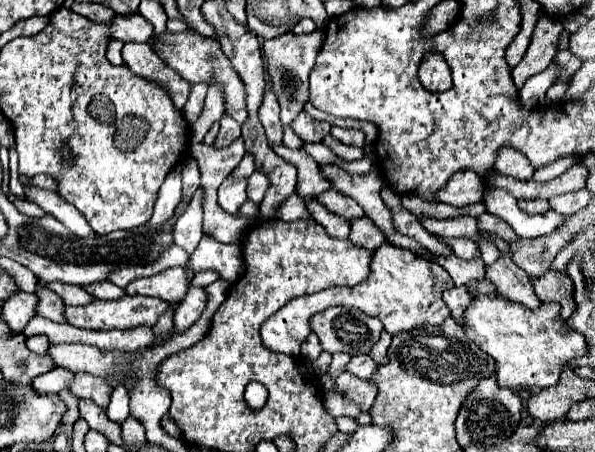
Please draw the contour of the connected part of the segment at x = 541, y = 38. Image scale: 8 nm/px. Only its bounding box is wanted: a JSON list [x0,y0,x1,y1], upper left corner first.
[511,16,563,88]

